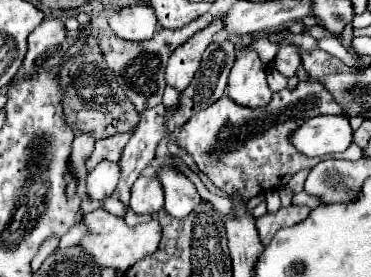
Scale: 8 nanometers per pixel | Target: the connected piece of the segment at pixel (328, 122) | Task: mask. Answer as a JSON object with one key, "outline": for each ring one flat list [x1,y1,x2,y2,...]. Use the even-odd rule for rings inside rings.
{"outline":[[318,115,308,119,298,127,290,141,294,147,308,157,336,155,350,147,352,143,352,127,350,121,342,115]]}

